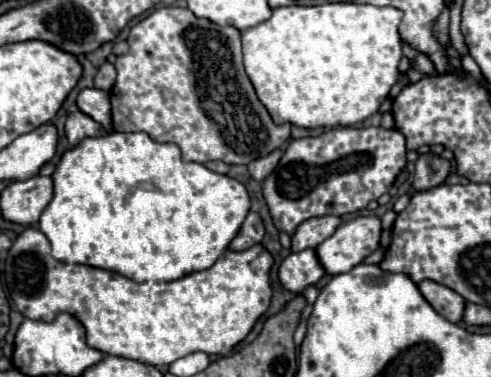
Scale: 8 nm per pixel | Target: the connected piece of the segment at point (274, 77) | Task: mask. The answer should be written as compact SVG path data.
M326 3L318 7L278 7L272 17L242 33L244 67L268 109L274 123L292 123L298 127L346 127L356 125L378 113L392 85L400 79L398 63L402 59L402 39L398 25L402 11L396 7L374 7L356 3Z

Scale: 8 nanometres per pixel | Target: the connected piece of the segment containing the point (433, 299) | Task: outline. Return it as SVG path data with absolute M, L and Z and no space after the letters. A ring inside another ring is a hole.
M420 281L418 283L418 289L422 291L424 299L442 315L446 317L448 321L452 323L458 323L462 319L462 313L464 313L464 297L460 297L456 291L436 283L436 281Z

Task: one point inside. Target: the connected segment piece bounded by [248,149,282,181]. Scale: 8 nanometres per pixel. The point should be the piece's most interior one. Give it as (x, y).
(260, 168)

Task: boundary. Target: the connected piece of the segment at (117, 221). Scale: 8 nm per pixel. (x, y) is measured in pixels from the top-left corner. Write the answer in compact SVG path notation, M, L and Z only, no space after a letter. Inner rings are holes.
M108 133L104 137L86 139L62 155L52 179L54 197L40 217L40 231L52 243L52 257L64 263L82 263L108 269L134 281L152 279L158 283L168 283L212 267L226 251L228 243L238 235L250 211L250 197L240 181L214 173L200 163L182 161L178 145L152 141L146 133ZM136 183L152 183L162 195L168 197L164 209L168 215L164 223L138 223L132 217L126 201Z

